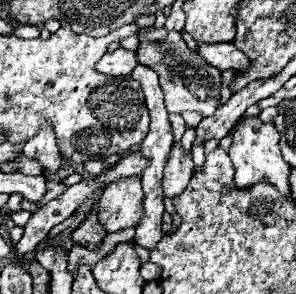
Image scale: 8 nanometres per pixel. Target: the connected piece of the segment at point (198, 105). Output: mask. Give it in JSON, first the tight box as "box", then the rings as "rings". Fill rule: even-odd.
{"box":[136,28,220,116],"rings":[[[150,28],[144,34],[138,34],[138,40],[140,40],[140,44],[136,48],[138,64],[144,64],[144,66],[152,68],[160,76],[160,88],[164,92],[164,102],[166,102],[168,112],[182,114],[182,112],[190,110],[190,112],[200,112],[202,116],[212,116],[216,112],[218,94],[220,94],[220,70],[212,68],[206,60],[200,60],[200,56],[196,56],[196,52],[192,52],[186,46],[180,32],[170,32],[166,28]]]}

